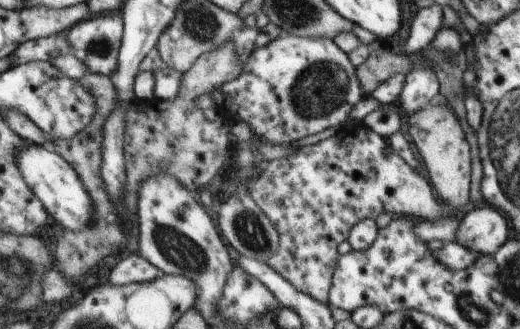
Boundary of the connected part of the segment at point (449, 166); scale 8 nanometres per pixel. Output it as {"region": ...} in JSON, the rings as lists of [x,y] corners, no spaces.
{"region":[[[428,106],[405,119],[405,133],[414,142],[429,171],[438,196],[450,206],[464,206],[470,198],[470,144],[455,112],[448,106]]]}

